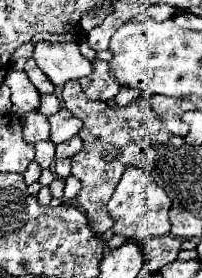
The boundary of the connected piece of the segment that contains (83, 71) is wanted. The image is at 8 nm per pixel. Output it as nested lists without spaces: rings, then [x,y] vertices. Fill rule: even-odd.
[[[37,42],[33,58],[55,86],[63,86],[69,80],[79,80],[93,72],[93,62],[79,52],[77,42]]]

